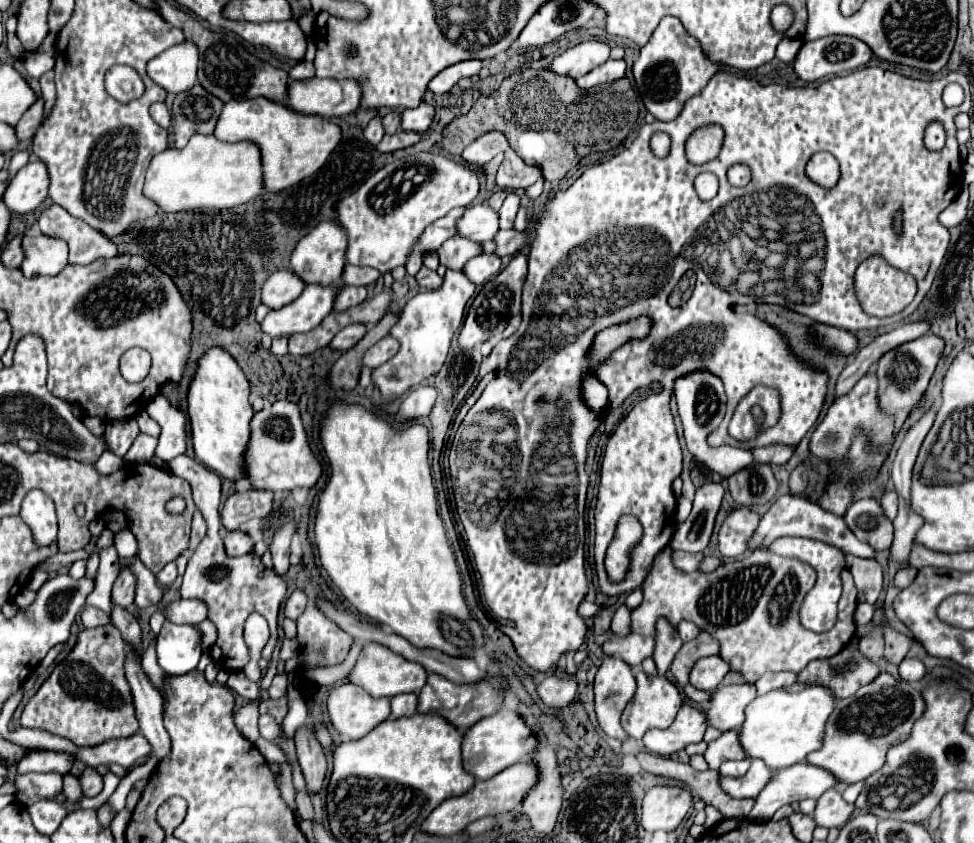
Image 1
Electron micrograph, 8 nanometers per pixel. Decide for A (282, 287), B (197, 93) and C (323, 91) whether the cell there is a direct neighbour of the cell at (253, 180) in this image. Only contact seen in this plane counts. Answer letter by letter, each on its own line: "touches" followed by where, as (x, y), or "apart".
A: apart
B: touches (189, 139)
C: apart

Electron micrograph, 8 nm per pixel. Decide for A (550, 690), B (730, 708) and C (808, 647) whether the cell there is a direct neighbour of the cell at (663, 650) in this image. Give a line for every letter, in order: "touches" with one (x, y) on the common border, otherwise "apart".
A: apart
B: apart
C: touches (657, 618)

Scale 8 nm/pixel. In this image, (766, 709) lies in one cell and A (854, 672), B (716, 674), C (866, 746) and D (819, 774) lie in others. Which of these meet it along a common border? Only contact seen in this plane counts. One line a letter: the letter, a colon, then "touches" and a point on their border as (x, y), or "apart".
A: touches (821, 685)
B: apart
C: touches (824, 731)
D: touches (791, 765)

